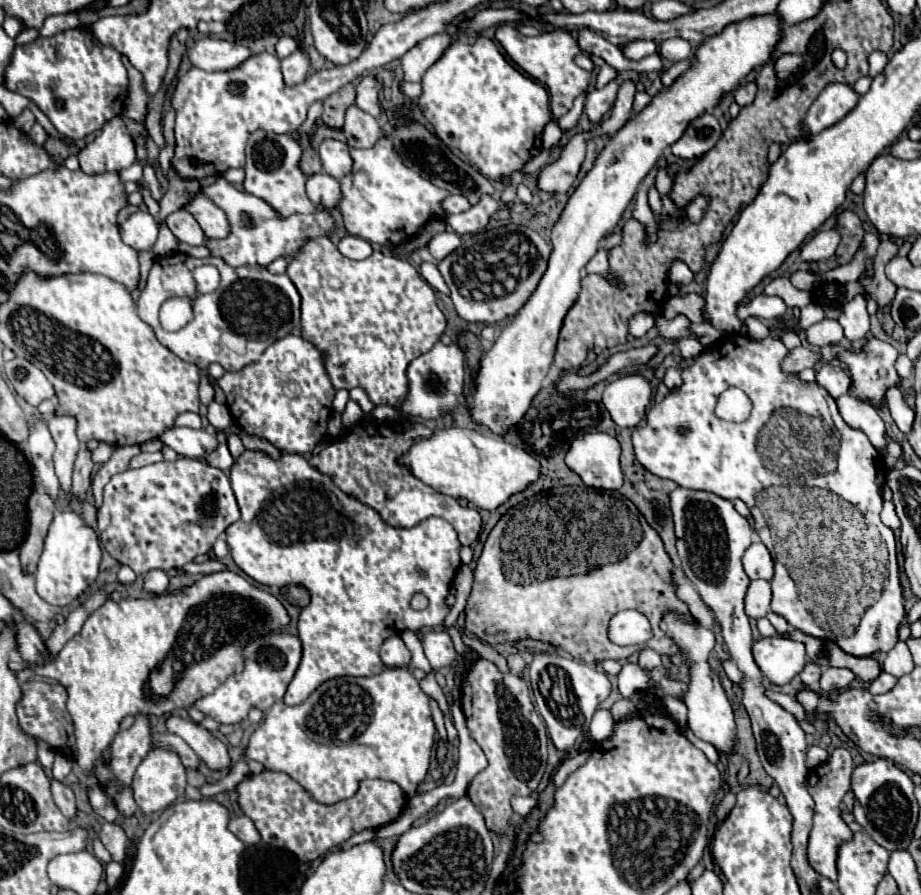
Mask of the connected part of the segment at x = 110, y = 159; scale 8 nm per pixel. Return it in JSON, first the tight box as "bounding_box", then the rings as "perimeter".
{"bounding_box":[79,116,135,174],"perimeter":[[[121,116],[107,120],[101,134],[79,152],[81,170],[87,174],[123,170],[135,162],[135,142]]]}

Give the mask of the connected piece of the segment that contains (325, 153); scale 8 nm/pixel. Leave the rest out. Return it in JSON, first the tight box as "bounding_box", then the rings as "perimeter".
{"bounding_box":[319,140,351,178],"perimeter":[[[323,140],[321,146],[319,146],[319,154],[321,154],[321,164],[323,164],[323,170],[329,174],[329,176],[335,176],[335,178],[343,178],[345,174],[351,172],[351,156],[349,152],[345,152],[349,146],[345,142],[337,142],[337,140]]]}

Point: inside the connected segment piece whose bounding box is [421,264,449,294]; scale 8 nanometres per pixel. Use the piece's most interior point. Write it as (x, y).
(429, 271)

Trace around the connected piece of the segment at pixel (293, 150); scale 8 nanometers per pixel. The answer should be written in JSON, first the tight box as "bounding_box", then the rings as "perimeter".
{"bounding_box":[243,134,317,218],"perimeter":[[[265,134],[249,136],[249,148],[247,148],[247,164],[245,164],[245,182],[243,190],[247,194],[253,194],[261,200],[265,200],[281,218],[287,218],[291,214],[313,214],[317,208],[311,204],[311,200],[305,194],[305,174],[299,170],[299,158],[303,150],[299,142],[291,134]]]}

